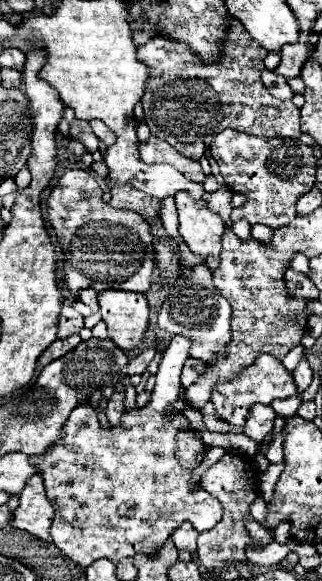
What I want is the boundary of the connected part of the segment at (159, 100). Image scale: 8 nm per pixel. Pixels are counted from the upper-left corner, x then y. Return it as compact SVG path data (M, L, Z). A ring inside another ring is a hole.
M227 16L229 30L221 48L221 56L213 64L201 62L185 42L173 42L161 34L143 44L137 52L141 62L149 64L149 82L143 94L145 122L151 134L167 140L175 150L189 158L201 158L211 146L213 138L225 130L233 128L253 136L283 136L299 138L299 108L293 102L281 102L269 94L261 82L261 70L267 50L255 42L247 30L233 16ZM251 108L251 116L243 122L249 126L239 126L239 116L243 110Z

